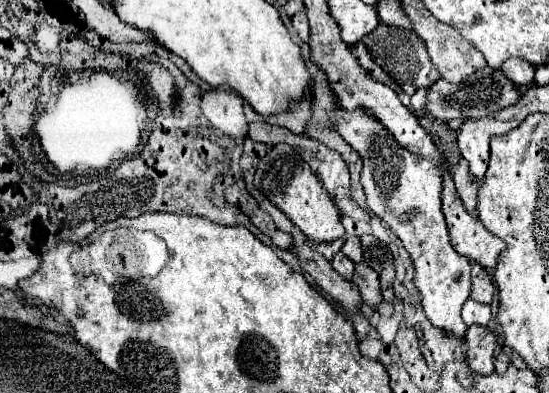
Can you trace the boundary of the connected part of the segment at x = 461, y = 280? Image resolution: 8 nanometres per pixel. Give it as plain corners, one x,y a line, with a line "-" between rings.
342,107
332,113
332,119
336,123
338,133
346,143
350,143
362,157
364,169
360,183
366,193
368,207
400,237
404,249
410,253
414,261
414,283
422,295
422,307
430,323
438,329
450,331
456,337
464,337
466,323
460,317
462,303
470,297
470,261
464,255
458,255
450,247
450,237
446,229
446,221
442,215
442,175
444,169
434,159
422,159
418,155
410,155
404,147
396,143
396,139
366,111
344,111

